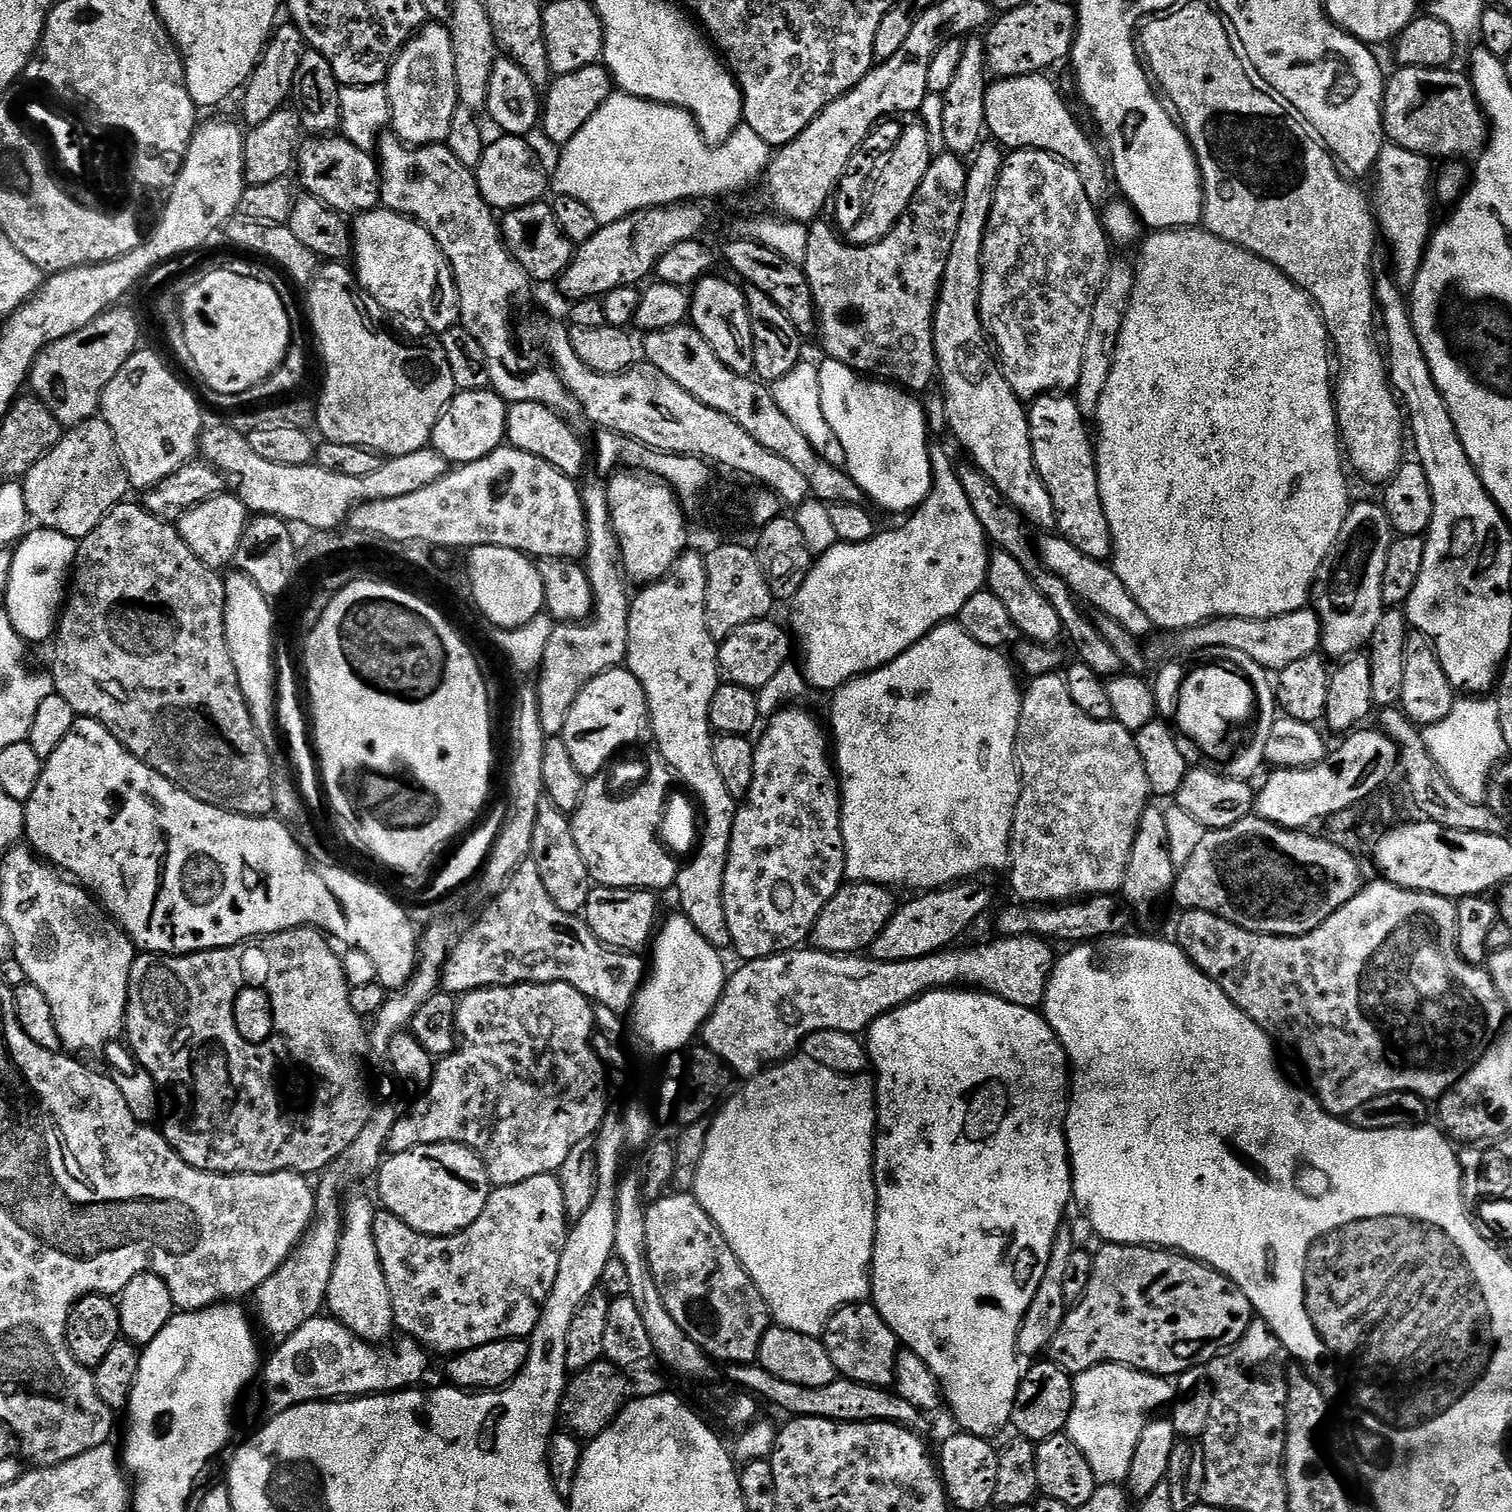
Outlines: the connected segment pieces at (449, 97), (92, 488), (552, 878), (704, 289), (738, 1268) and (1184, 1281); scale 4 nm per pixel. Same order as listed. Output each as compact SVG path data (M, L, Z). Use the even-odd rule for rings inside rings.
M428 22L396 53L386 87L391 108L391 127L406 144L443 144L460 104L454 74L452 33L443 23Z
M102 418L67 429L60 441L28 471L22 483L29 517L39 527L49 528L77 542L88 536L107 512L130 492L128 471L120 457L114 430L110 430Z
M543 793L538 801L537 825L534 826L530 858L538 866L538 874L542 874L542 886L546 886L546 894L550 894L554 906L569 914L583 913L592 893L594 881L592 875L588 873L586 862L582 862L582 854L578 854L571 819L554 806L553 799L547 793Z
M716 275L704 276L691 289L691 327L700 331L706 342L710 342L714 354L718 354L718 358L727 368L740 376L752 376L756 366L754 362L756 347L752 333L752 316L748 313L748 297L739 283L731 284L730 281Z
M676 1192L647 1205L646 1250L670 1318L696 1345L725 1365L757 1363L762 1338L770 1327L768 1303L695 1195Z
M1105 1243L1104 1249L1095 1253L1092 1262L1092 1273L1090 1274L1090 1286L1086 1286L1086 1294L1076 1305L1064 1315L1062 1326L1058 1334L1054 1336L1054 1342L1050 1349L1051 1363L1063 1368L1069 1374L1079 1374L1085 1372L1087 1368L1092 1368L1096 1364L1125 1364L1127 1368L1136 1368L1139 1372L1148 1372L1151 1376L1163 1376L1165 1378L1175 1378L1188 1368L1195 1368L1211 1361L1212 1357L1221 1350L1227 1350L1232 1345L1237 1344L1246 1334L1246 1330L1254 1319L1254 1309L1250 1298L1242 1294L1242 1290L1228 1276L1224 1276L1216 1268L1194 1259L1193 1256L1186 1256L1182 1252L1169 1250L1167 1248L1157 1248L1155 1246L1145 1246L1143 1244L1110 1244Z

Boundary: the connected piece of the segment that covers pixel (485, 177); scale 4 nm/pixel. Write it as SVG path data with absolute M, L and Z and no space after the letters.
M507 134L498 137L500 139L492 141L485 147L482 162L475 169L476 181L479 183L479 192L483 200L496 212L512 211L524 205L539 203L550 188L550 178L545 174L543 168L538 164L538 160L528 144L525 137L509 136Z

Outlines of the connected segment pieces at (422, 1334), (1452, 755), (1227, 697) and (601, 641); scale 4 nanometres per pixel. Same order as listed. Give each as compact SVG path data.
M555 1175L539 1176L538 1178L526 1178L526 1182L518 1182L514 1186L505 1188L493 1187L488 1194L486 1210L478 1214L478 1218L470 1226L466 1226L460 1232L452 1236L427 1236L402 1222L394 1214L387 1210L377 1211L374 1218L374 1242L380 1251L380 1265L386 1274L386 1286L390 1290L390 1302L396 1315L395 1327L400 1328L405 1337L417 1340L425 1348L436 1352L448 1352L455 1354L465 1352L478 1346L486 1346L495 1340L518 1340L531 1337L532 1332L538 1326L538 1318L544 1309L546 1298L554 1286L554 1278L558 1278L558 1262L562 1262L562 1250L568 1241L570 1221L566 1214L566 1202L562 1198L562 1186Z
M1476 694L1457 699L1450 714L1446 714L1442 722L1427 725L1423 733L1434 762L1438 762L1450 786L1454 786L1462 798L1483 801L1488 795L1488 782L1492 773L1507 757L1504 755L1510 752L1506 738L1502 738L1502 722L1495 699L1481 698Z
M1180 662L1164 664L1155 675L1154 688L1157 693L1164 689L1164 682L1170 674L1180 674L1183 680L1175 703L1177 731L1196 742L1202 748L1216 748L1226 736L1230 724L1240 724L1253 717L1256 710L1256 693L1252 683L1239 671L1224 664L1203 663L1187 670Z
M603 483L601 484L588 484L583 485L582 495L584 498L584 513L586 514L586 520L588 522L588 551L586 553L586 571L588 573L588 580L592 584L592 596L596 599L595 609L587 622L560 622L557 623L554 635L550 638L550 642L546 646L546 658L542 658L540 663L540 671L538 673L538 679L540 684L535 685L537 692L538 706L540 707L542 730L545 732L548 738L556 738L563 733L564 723L566 718L570 714L570 706L574 706L574 702L578 698L578 694L584 689L591 680L598 678L598 674L608 672L611 668L619 668L628 659L628 614L630 611L630 589L629 581L626 579L626 573L624 571L624 559L622 558L622 550L620 549L620 543L618 538L614 534L614 526L612 525L612 511L608 505L608 490Z

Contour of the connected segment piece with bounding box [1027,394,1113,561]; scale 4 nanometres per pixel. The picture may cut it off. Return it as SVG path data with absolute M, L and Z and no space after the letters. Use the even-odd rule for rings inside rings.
M1068 394L1038 396L1031 401L1027 414L1034 462L1054 502L1059 535L1078 546L1082 554L1107 561L1113 555L1112 531L1106 522L1098 490L1096 449L1093 437L1088 437L1089 425L1079 412L1075 399Z

